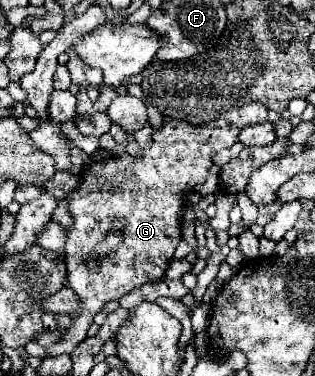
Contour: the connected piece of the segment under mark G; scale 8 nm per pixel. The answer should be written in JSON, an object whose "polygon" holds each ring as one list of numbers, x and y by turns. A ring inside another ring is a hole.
{"polygon":[[245,103,235,111,227,111,225,115,203,123,203,125,191,125,187,121,177,121,177,119,167,119,161,129,153,131,153,143,149,149,143,149,143,157,133,159,131,155,123,153,121,157,113,157,105,163,93,163,87,165,81,171,81,185,67,195,69,211,73,213,75,225,67,231,67,249,65,249,65,263,67,263,67,287,75,291,75,295,81,301,81,309,73,317,71,327,61,335,61,339,47,349,47,355,61,355,61,353,71,353,85,337,87,329,93,323,93,317,101,311,101,307,111,301,111,299,121,299,125,293,145,285,145,283,155,283,161,281,169,263,173,261,173,253,181,241,181,209,183,209,183,191,199,185,205,181,207,171,211,167,211,155,215,151,221,151,225,147,231,147,237,143,237,137,243,127,263,123,267,119,267,107,261,103],[115,215,123,215,125,219,125,235,123,243,117,249,117,253,111,253,109,257,99,261,99,271,89,273,85,261,93,257,93,247,103,241,105,233,111,229,111,223]]}

